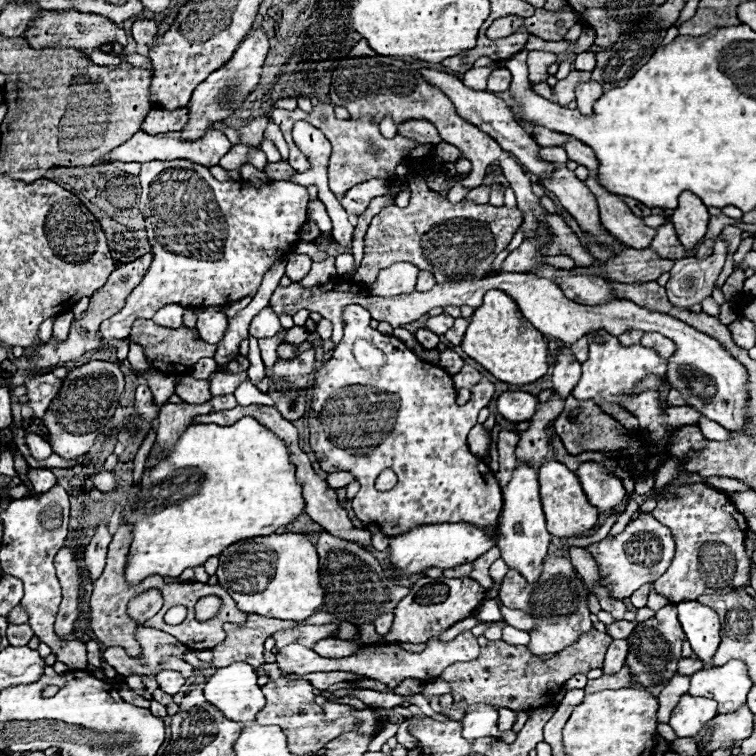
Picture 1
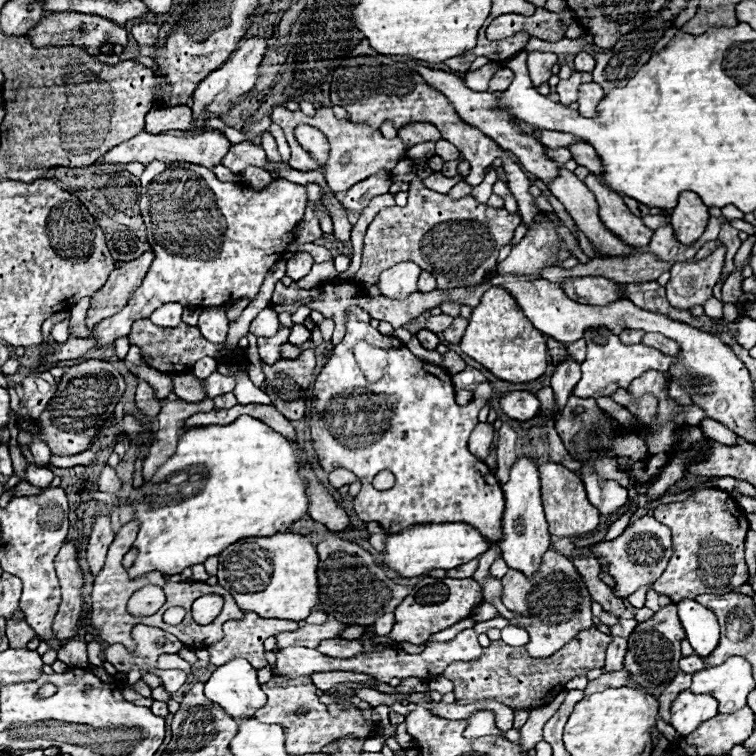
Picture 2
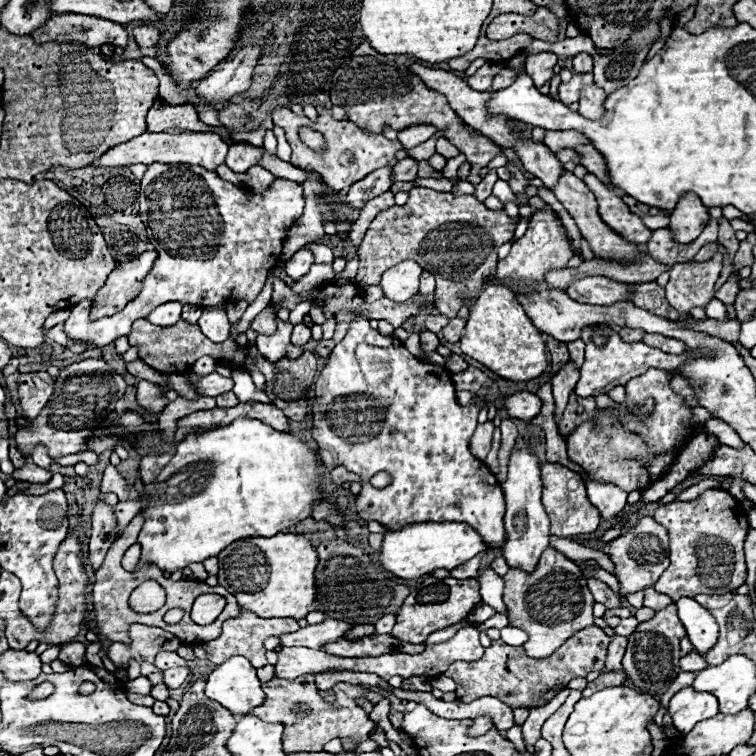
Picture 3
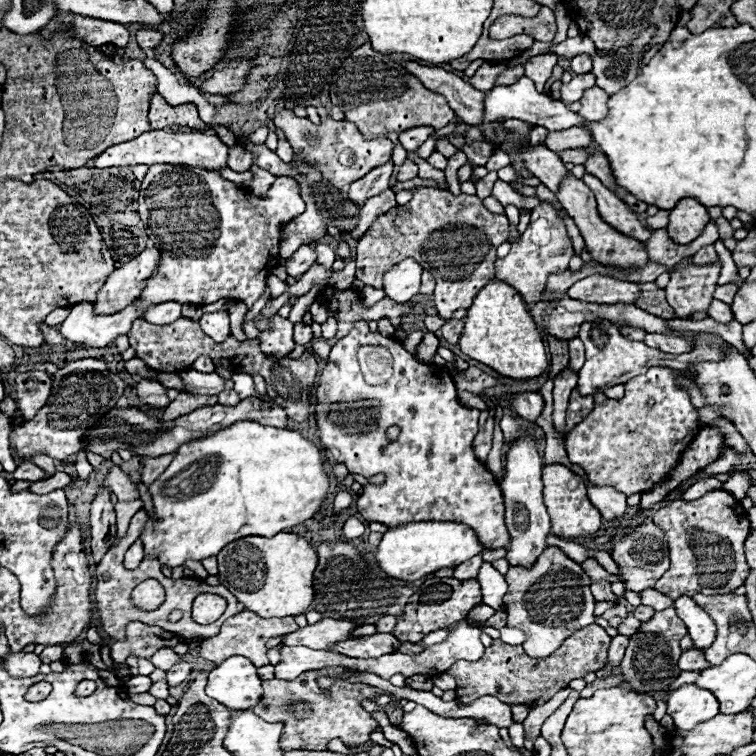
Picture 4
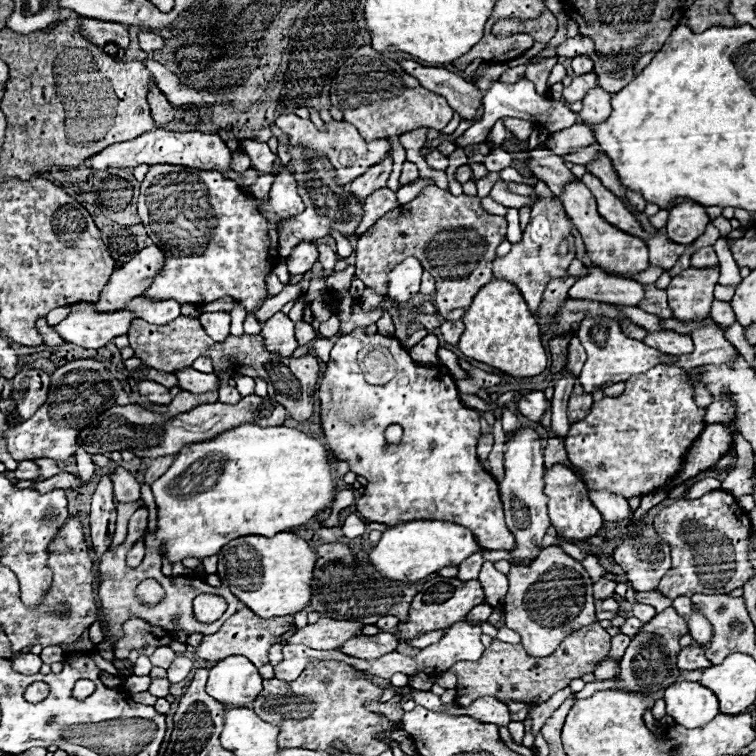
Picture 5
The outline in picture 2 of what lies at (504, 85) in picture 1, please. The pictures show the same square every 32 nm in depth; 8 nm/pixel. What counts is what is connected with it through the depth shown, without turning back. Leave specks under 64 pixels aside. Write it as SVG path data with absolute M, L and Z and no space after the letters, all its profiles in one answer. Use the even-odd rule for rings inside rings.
M508 68L498 70L498 72L490 78L490 92L502 92L502 90L506 90L506 88L510 86L512 78L514 78L512 70L508 70Z

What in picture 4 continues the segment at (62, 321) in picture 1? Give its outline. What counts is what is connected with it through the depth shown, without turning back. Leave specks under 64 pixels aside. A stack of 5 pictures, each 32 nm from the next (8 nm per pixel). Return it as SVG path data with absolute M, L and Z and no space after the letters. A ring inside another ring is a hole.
M40 324L40 330L42 330L44 340L46 340L48 344L60 344L60 346L66 346L66 344L68 344L68 340L66 340L66 338L62 338L62 334L60 334L58 326L48 328L46 324Z

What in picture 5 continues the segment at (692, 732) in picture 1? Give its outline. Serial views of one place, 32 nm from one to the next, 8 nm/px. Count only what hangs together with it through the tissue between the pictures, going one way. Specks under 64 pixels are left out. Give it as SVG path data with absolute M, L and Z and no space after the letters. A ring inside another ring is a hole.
M680 682L672 684L664 692L666 712L674 718L678 726L696 728L710 722L719 714L719 703L704 686L698 682Z

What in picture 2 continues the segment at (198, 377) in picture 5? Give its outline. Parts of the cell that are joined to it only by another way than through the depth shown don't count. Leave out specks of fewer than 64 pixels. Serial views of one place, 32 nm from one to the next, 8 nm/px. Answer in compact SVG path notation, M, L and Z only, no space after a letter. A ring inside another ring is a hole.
M214 372L210 374L206 380L204 380L204 386L206 386L206 392L210 398L218 396L218 394L228 394L236 388L236 378L230 374L230 376L224 376L220 372Z

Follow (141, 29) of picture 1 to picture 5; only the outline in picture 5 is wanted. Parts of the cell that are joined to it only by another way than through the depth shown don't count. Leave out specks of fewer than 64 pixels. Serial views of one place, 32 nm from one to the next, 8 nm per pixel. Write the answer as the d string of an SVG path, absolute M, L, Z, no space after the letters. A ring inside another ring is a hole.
M140 32L138 34L138 42L140 42L140 48L144 52L154 52L154 50L162 48L164 38L158 32Z

